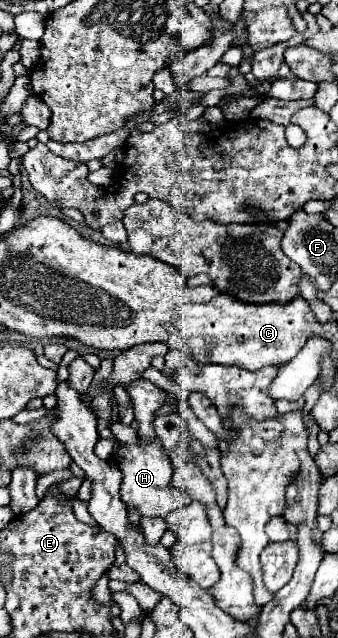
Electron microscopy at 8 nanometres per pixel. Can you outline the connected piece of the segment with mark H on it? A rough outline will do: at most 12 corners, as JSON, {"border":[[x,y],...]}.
{"border":[[158,438],[122,444],[122,502],[166,518],[192,502],[168,486],[172,466]]}

